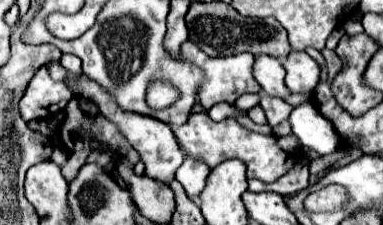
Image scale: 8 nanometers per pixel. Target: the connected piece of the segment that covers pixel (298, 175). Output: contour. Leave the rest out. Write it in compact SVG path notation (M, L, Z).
M309 159L299 161L291 173L283 175L277 183L261 183L257 179L248 180L249 191L275 191L279 195L295 195L309 187Z

